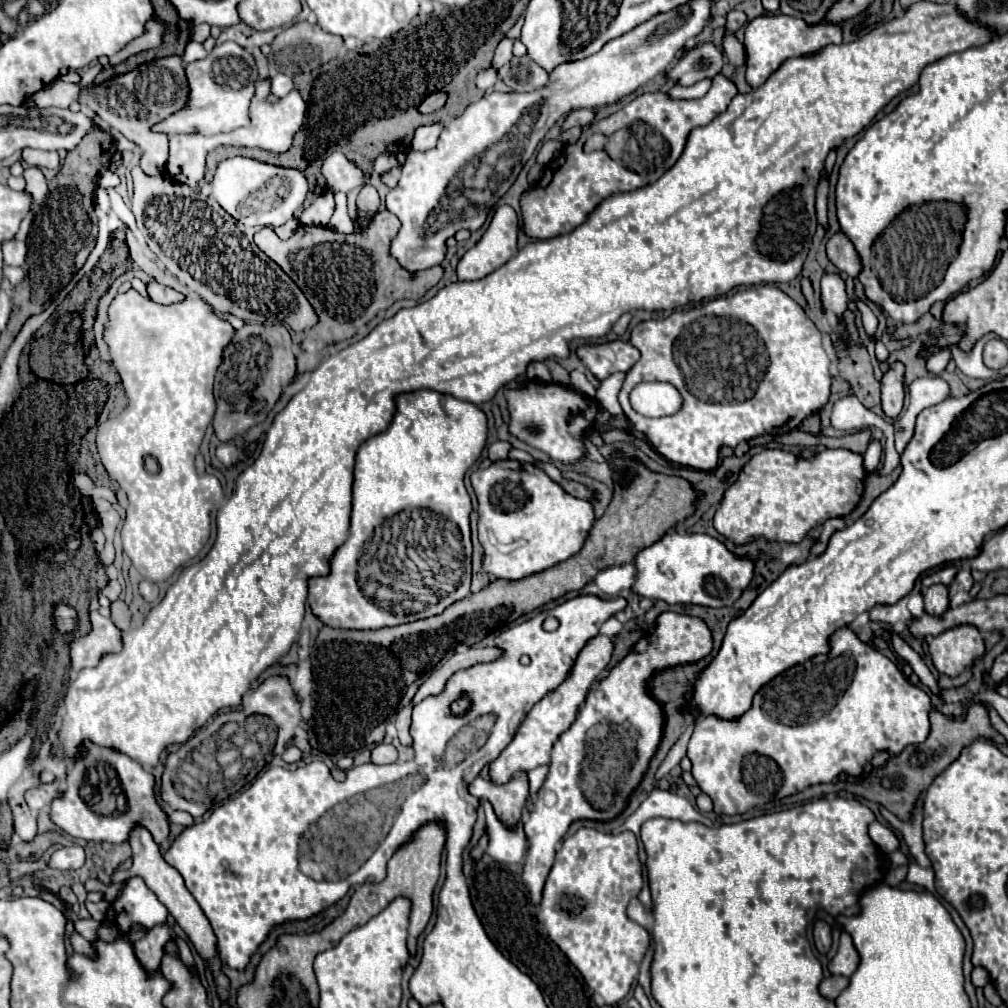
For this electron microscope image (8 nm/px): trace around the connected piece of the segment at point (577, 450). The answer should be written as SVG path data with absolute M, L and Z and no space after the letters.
M524 382L518 390L506 390L506 398L510 406L510 432L514 436L526 440L562 464L572 464L582 458L582 438L594 422L594 402L568 386L542 382Z

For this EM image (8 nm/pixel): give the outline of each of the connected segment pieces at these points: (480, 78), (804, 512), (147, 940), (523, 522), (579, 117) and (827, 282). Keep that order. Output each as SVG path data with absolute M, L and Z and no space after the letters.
M487 69L482 72L479 72L476 76L476 85L482 90L486 90L487 85L492 84L496 81L497 79L497 72L493 69Z
M766 448L742 466L738 480L724 492L714 516L714 528L738 544L758 536L776 542L800 542L828 518L850 514L860 502L864 478L862 456L844 448L826 448L814 460Z
M158 924L158 928L150 928L146 932L146 936L134 944L138 962L146 968L146 972L150 972L150 976L154 976L154 972L158 972L160 960L164 954L164 946L170 940L170 936L172 936L170 924Z
M498 460L484 470L472 472L470 480L478 496L478 538L484 550L482 569L492 576L520 580L524 576L542 572L576 554L592 528L594 522L592 504L570 496L558 482L554 482L534 464L520 464L516 460Z
M572 110L566 120L564 120L564 128L572 128L572 126L590 126L596 120L596 112L594 110Z
M824 274L822 276L822 302L824 308L830 308L836 316L842 316L848 304L846 284L838 274Z

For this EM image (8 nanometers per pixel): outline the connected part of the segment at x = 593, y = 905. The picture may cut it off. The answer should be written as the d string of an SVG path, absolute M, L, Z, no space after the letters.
M580 828L574 836L566 838L556 852L554 866L546 878L542 900L538 904L538 920L544 924L550 940L570 958L570 962L582 972L588 986L602 996L606 1004L618 1004L626 998L650 944L648 932L626 916L626 906L630 898L640 892L640 888L642 864L638 860L636 836L632 832L612 836L590 828Z

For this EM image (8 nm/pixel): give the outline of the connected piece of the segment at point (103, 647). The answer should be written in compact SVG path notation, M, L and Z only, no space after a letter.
M92 610L90 624L92 630L72 642L70 680L74 680L74 674L78 674L78 670L92 668L94 664L98 664L98 660L102 660L106 652L118 652L118 648L122 648L122 630L118 630L110 618L104 618L96 610Z

